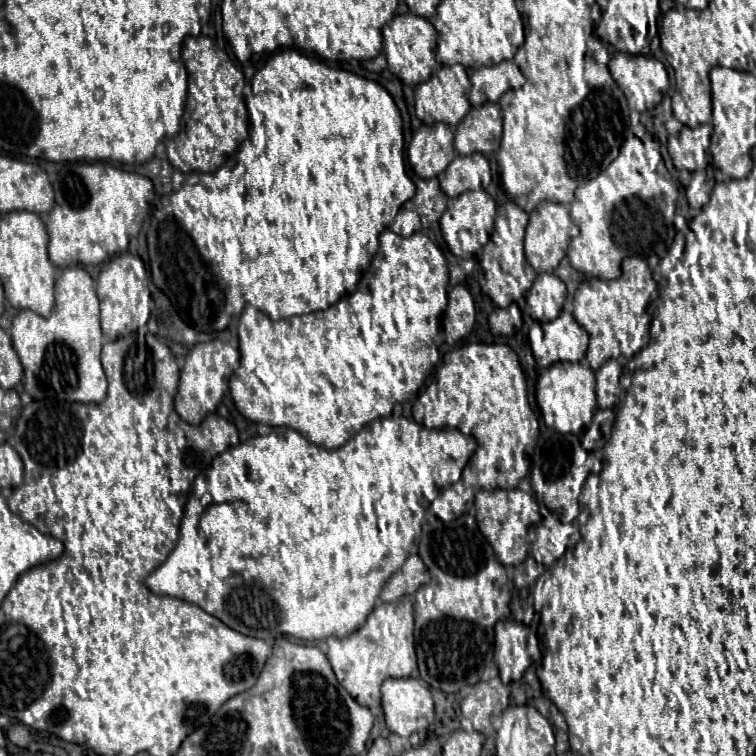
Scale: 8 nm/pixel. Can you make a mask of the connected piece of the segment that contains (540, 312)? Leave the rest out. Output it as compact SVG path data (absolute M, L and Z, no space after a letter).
M538 274L526 294L530 316L538 322L550 322L562 312L566 300L566 286L554 274Z

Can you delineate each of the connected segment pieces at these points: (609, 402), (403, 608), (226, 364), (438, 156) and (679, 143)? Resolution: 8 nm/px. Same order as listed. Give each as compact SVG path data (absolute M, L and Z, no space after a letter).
M608 360L598 372L596 372L596 396L600 408L614 408L616 398L620 394L620 364L616 360Z
M402 596L396 602L390 604L378 604L372 614L368 616L366 624L356 630L354 634L346 636L346 638L328 638L328 660L332 664L332 670L338 678L338 682L346 688L346 692L360 704L366 708L380 708L380 686L386 678L408 678L413 672L416 672L416 652L415 640L412 636L414 630L414 610L412 610L412 600L410 596Z
M212 340L212 342L192 346L186 356L186 362L180 374L178 394L176 394L176 412L180 414L180 418L192 426L198 426L208 414L216 412L218 404L222 402L224 394L228 392L230 374L238 366L240 366L240 352L226 342Z
M448 124L420 126L408 146L408 162L420 178L438 176L454 156L454 134Z
M704 124L696 128L682 126L676 136L668 138L668 152L678 170L702 170L708 165L708 144L712 135L712 126Z

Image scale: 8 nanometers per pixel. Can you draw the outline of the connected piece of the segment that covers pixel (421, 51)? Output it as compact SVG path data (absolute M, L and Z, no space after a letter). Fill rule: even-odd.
M414 14L396 16L390 24L384 26L382 36L384 36L384 54L386 54L386 60L388 60L388 68L404 84L416 86L420 82L426 82L438 70L438 62L436 62L436 30L430 24L430 20L414 16Z

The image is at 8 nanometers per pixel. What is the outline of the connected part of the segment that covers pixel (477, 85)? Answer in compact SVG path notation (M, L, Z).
M502 61L499 65L478 68L470 76L471 88L468 93L472 106L482 106L486 102L498 102L498 98L510 89L522 87L526 79L519 67L512 61Z

